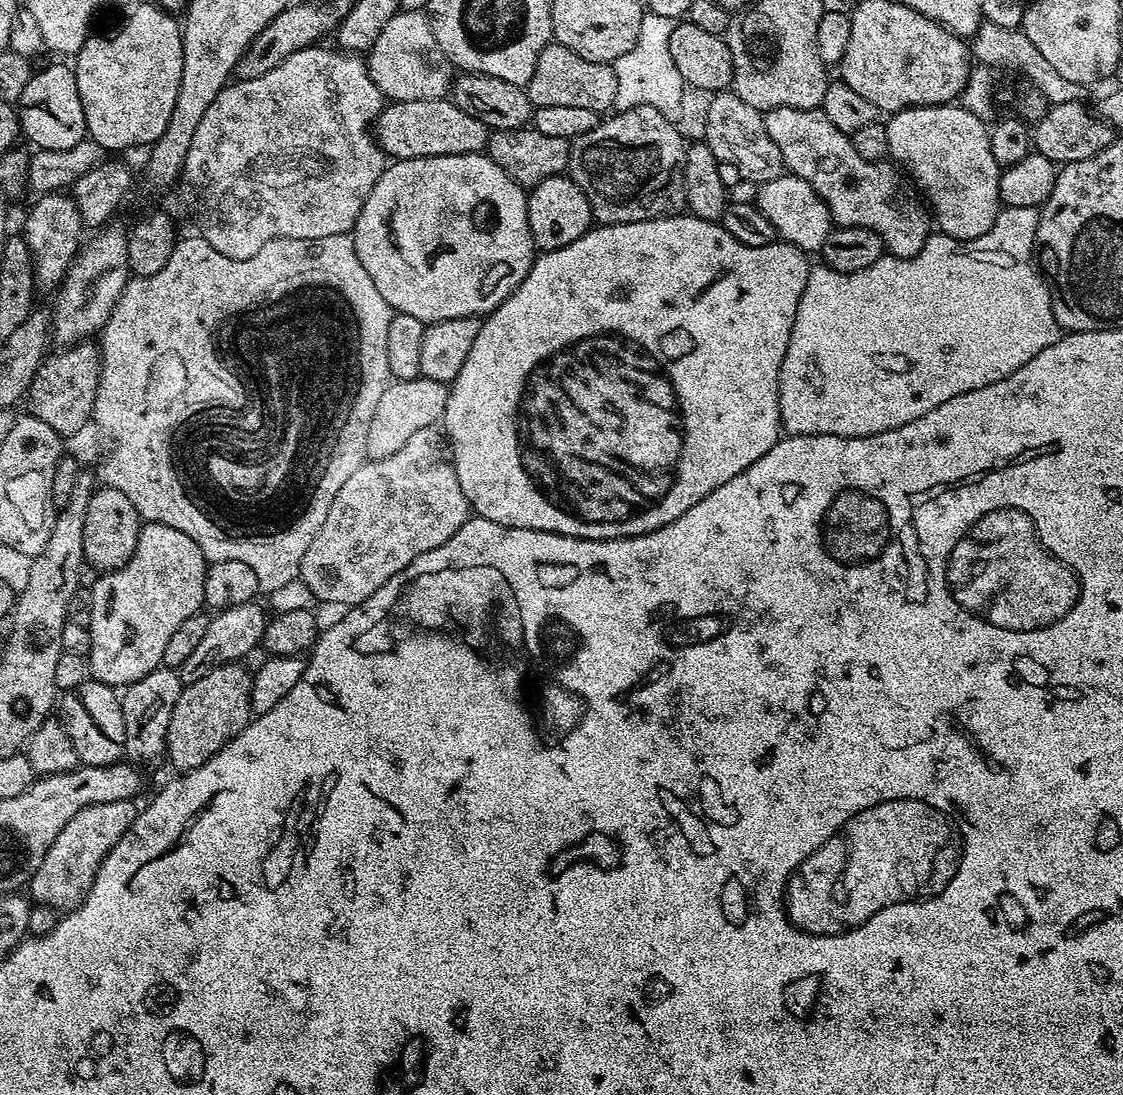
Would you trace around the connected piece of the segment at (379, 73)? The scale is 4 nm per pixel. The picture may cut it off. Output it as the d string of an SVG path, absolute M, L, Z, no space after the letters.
M424 12L396 13L386 26L382 26L382 34L378 34L378 42L366 54L366 63L370 78L374 78L374 86L378 86L381 97L392 102L414 102L415 100L443 100L449 95L453 84L454 72L448 59L438 46L438 38L434 38L432 23Z

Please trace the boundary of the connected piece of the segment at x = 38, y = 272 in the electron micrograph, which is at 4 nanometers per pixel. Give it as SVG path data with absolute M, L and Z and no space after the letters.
M45 192L37 195L35 199L36 205L29 210L28 217L24 220L22 235L32 255L35 291L52 294L63 282L68 267L72 265L72 260L82 247L82 239L80 240L82 221L71 195L64 192Z

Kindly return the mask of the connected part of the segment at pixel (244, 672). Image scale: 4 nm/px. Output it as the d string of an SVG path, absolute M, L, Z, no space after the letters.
M243 663L223 664L210 674L198 678L198 682L184 684L178 702L174 702L174 714L170 714L170 730L166 745L166 760L181 773L192 772L202 766L226 742L230 742L253 719L252 703L248 695L252 689L253 673Z

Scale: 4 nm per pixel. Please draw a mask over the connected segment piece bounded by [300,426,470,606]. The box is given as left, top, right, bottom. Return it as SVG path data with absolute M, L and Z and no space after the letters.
M436 426L418 430L398 454L381 460L366 459L350 474L342 490L338 490L334 506L330 506L330 514L326 514L326 522L322 522L318 534L314 534L306 558L302 558L300 579L317 601L343 606L362 604L374 590L390 582L394 574L410 566L414 558L442 546L469 518L468 499L462 494L462 486L458 486L458 474L443 431Z

